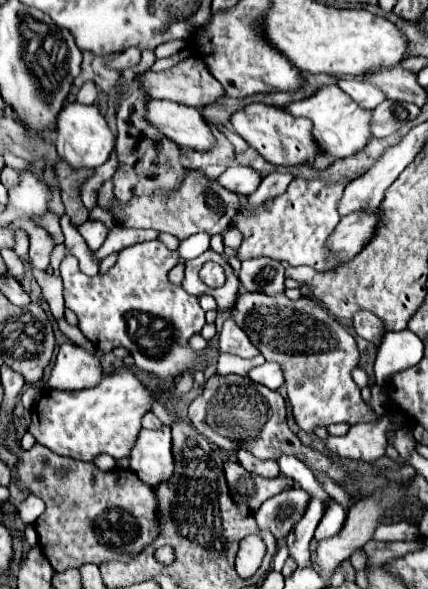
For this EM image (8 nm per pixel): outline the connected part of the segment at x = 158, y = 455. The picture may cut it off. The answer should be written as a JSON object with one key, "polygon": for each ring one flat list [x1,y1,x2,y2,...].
{"polygon":[[167,424,159,430,139,432,129,452,129,466,149,486,157,486,173,474,171,430]]}

